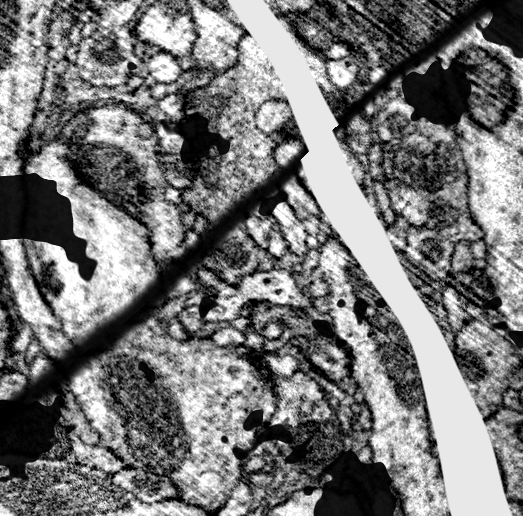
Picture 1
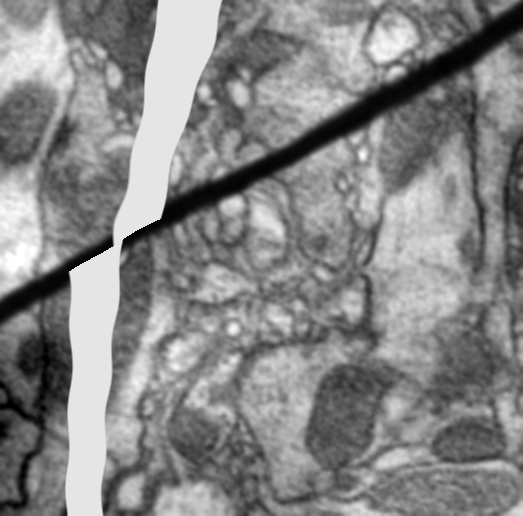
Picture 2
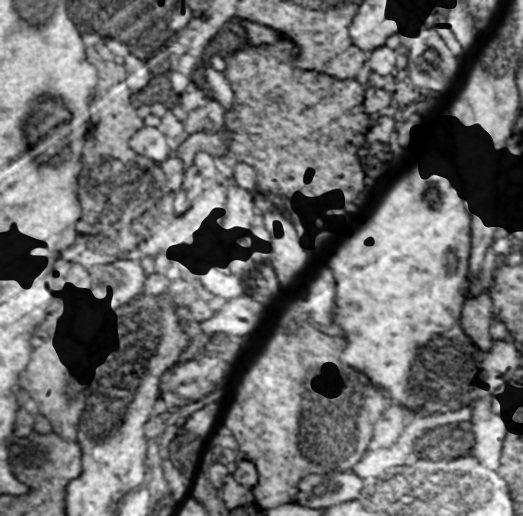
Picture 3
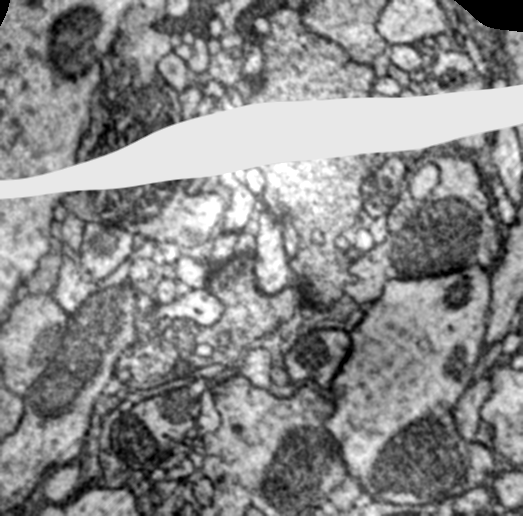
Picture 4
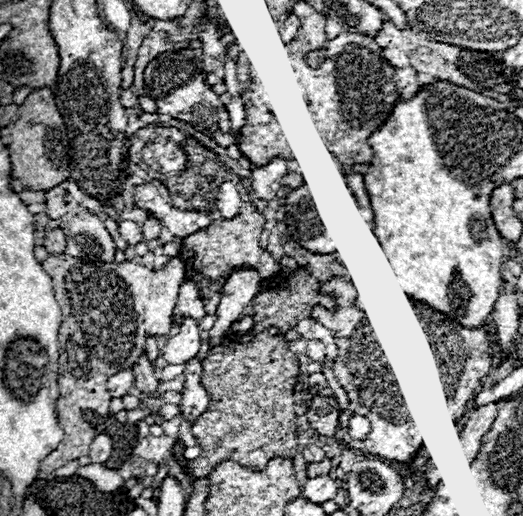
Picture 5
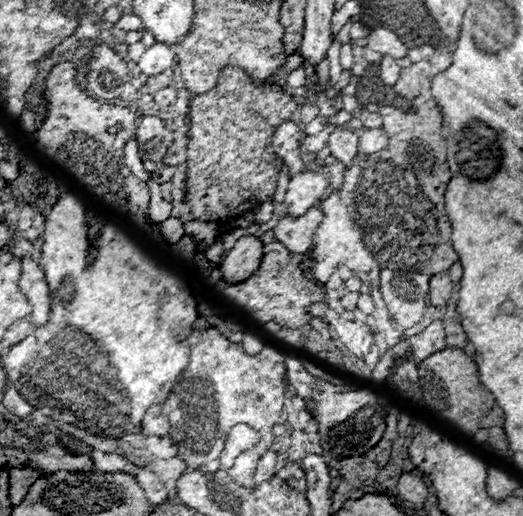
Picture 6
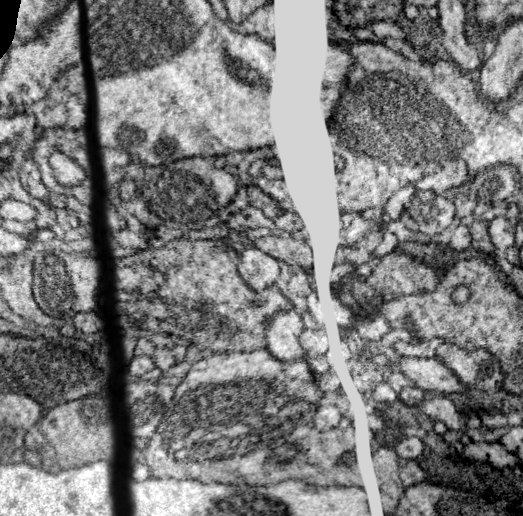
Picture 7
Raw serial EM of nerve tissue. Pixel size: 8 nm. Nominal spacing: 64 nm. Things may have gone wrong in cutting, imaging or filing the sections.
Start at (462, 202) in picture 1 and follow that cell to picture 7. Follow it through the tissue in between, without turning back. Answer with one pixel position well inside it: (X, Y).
(230, 399)

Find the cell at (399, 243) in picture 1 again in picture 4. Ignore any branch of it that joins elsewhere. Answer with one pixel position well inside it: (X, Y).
(140, 270)

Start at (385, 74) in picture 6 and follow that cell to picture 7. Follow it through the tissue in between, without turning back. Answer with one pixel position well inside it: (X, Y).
(410, 448)

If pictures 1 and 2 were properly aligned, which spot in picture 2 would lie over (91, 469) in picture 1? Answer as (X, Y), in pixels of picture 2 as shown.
(413, 468)

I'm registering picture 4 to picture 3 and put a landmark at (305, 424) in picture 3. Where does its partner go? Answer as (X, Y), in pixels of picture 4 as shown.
(274, 467)

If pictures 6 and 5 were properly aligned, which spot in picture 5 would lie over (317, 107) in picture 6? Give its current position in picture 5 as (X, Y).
(171, 423)

